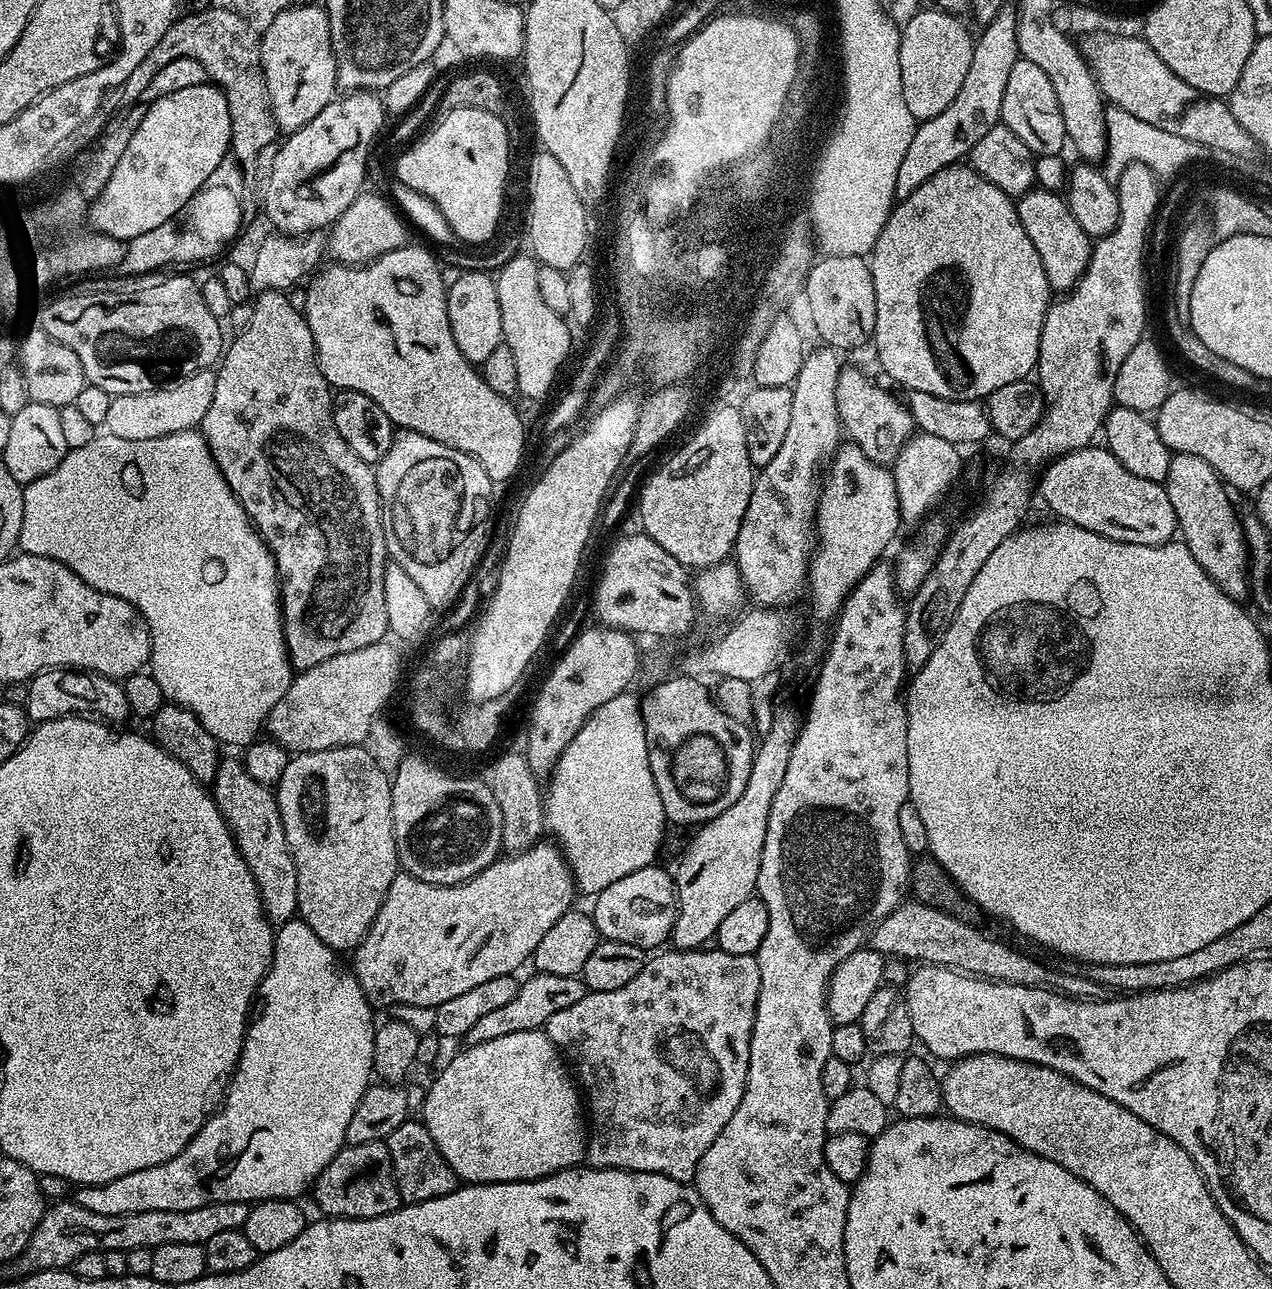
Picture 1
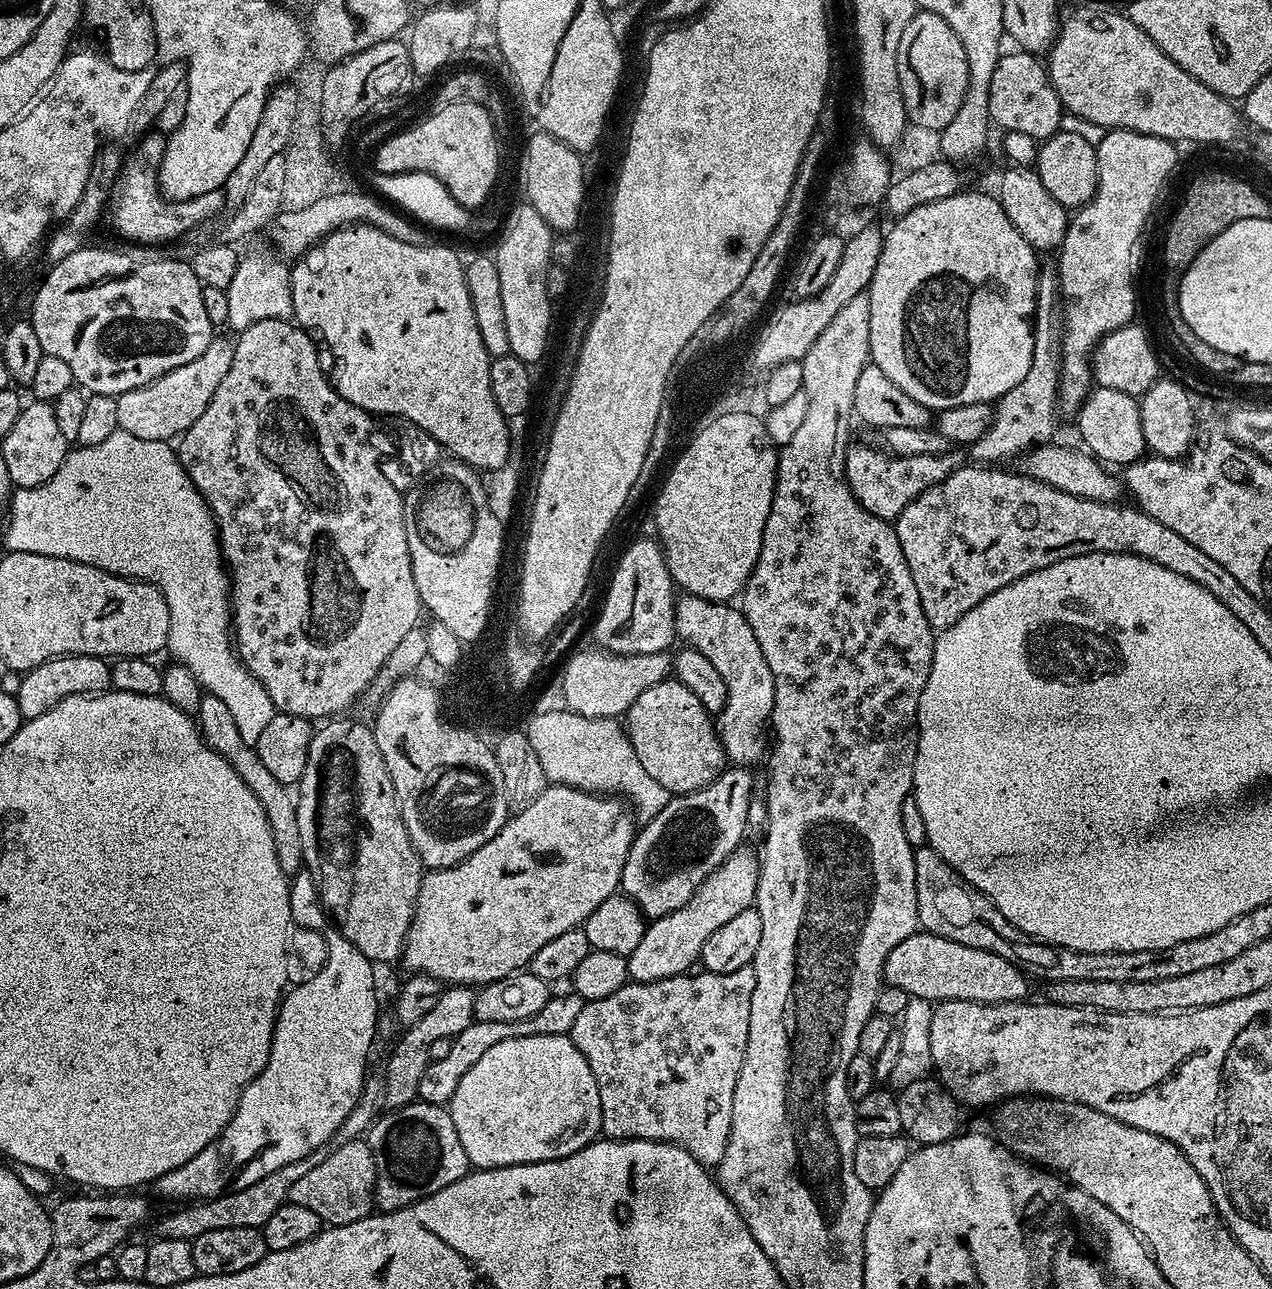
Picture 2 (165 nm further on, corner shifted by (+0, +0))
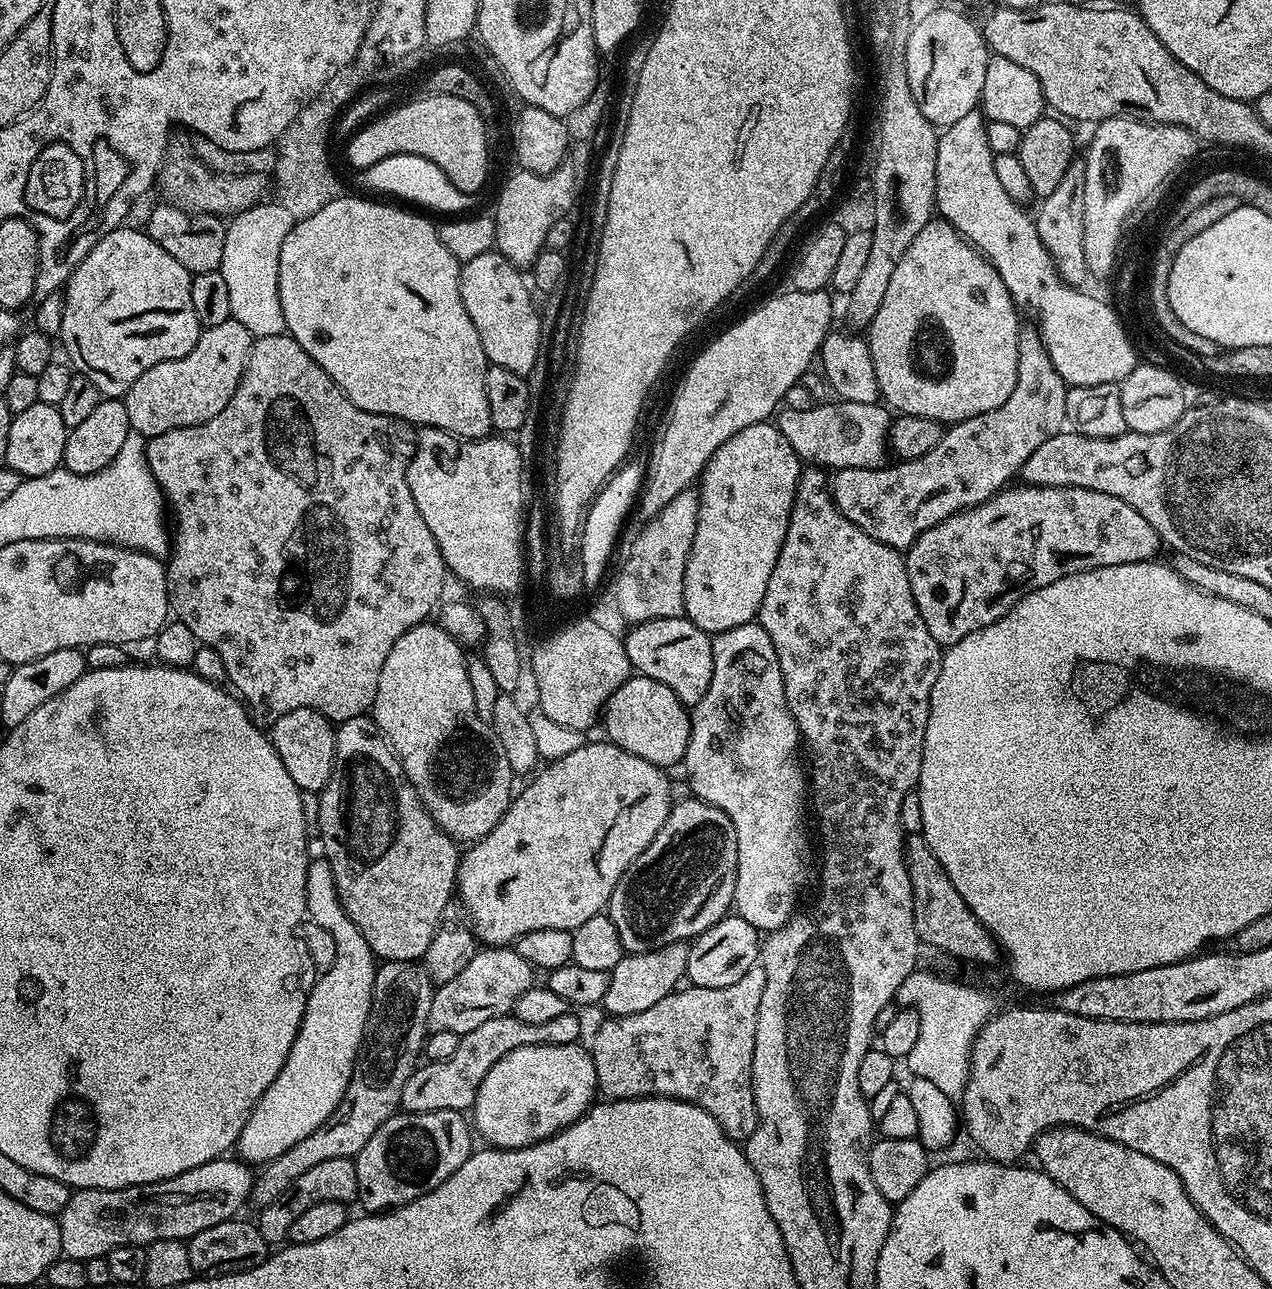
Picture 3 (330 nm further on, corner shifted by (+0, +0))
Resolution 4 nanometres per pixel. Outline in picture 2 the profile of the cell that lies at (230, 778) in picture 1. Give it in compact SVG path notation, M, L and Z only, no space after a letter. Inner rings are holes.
M230 722L223 723L201 723L199 725L200 735L204 737L204 741L211 748L218 754L222 754L222 758L226 758L226 762L230 762L230 766L234 766L238 778L242 778L242 782L246 782L246 786L250 786L250 790L254 790L254 798L258 798L258 802L262 802L262 810L266 810L266 818L270 822L270 830L274 834L274 850L278 850L278 862L282 866L282 870L289 874L301 871L305 867L302 854L302 834L298 834L296 801L289 785L278 782L278 778L274 778L274 774L270 774L270 770L266 770L266 766L262 766L262 758L258 758L255 747L246 743L242 734L238 734L238 726L234 726Z

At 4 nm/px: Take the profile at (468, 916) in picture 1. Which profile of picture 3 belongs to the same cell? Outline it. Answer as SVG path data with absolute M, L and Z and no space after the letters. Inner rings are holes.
M581 742L578 750L570 750L570 754L545 763L525 783L529 784L521 792L519 789L515 793L512 803L508 805L506 814L500 819L498 826L494 826L494 830L490 834L486 834L482 839L475 841L469 847L472 848L469 852L465 851L461 855L460 865L456 871L456 892L458 893L458 900L464 903L465 910L472 915L470 927L481 945L508 946L518 938L522 938L522 934L530 934L530 930L546 930L549 928L550 930L571 932L573 928L582 926L582 922L586 922L589 918L601 915L607 909L608 899L614 890L614 886L618 886L618 882L624 871L630 866L630 862L634 862L634 858L638 858L638 854L642 854L642 850L646 850L646 846L650 846L650 842L654 842L654 834L658 834L658 830L662 830L662 822L666 822L674 803L672 780L668 776L669 773L658 767L657 764L646 762L646 758L638 758L634 754L622 750L617 744L603 743L588 744L588 742Z

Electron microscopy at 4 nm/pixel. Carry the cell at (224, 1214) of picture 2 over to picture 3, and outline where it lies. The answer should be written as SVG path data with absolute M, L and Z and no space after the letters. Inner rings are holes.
M386 960L376 969L374 978L374 990L372 991L372 1009L368 1015L368 1021L364 1024L364 1037L360 1043L360 1053L354 1062L354 1071L350 1082L346 1086L346 1094L342 1094L342 1102L338 1102L338 1110L314 1130L302 1142L294 1142L290 1150L278 1154L278 1158L269 1160L267 1164L259 1169L258 1175L253 1179L250 1195L251 1203L256 1203L257 1209L270 1206L290 1182L295 1182L299 1176L306 1174L306 1170L311 1170L313 1166L318 1166L321 1162L326 1162L329 1158L353 1159L370 1142L370 1138L392 1116L396 1115L400 1108L402 1098L402 1086L410 1078L410 1074L418 1066L424 1051L424 1041L429 1034L428 1015L430 1014L430 1004L436 993L432 975L426 971L423 963L414 960Z

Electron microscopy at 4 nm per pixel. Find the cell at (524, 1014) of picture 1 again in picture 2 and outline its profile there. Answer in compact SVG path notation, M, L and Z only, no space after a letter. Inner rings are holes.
M565 990L561 996L549 995L546 1006L542 1006L542 1010L538 1010L538 1014L534 1014L525 1020L519 1020L518 1022L482 1022L473 1019L472 1024L466 1026L466 1030L462 1030L458 1035L452 1037L452 1045L446 1053L446 1058L433 1060L424 1067L422 1082L418 1082L419 1099L426 1104L447 1105L454 1094L454 1090L458 1090L458 1082L462 1082L466 1070L470 1070L470 1066L474 1066L474 1062L478 1062L478 1058L482 1058L482 1054L486 1054L486 1050L490 1050L490 1046L498 1046L498 1042L506 1042L510 1038L518 1038L519 1036L569 1035L585 1003L586 1001L578 993Z

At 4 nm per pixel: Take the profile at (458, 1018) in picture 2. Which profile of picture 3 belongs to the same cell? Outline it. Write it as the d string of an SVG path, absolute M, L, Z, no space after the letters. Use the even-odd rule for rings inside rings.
M484 946L466 962L466 967L450 982L439 985L430 1004L428 1026L431 1031L450 1030L465 1036L470 1030L490 1022L490 1018L507 1016L513 1011L522 994L533 987L534 969L526 958L516 953L512 946Z

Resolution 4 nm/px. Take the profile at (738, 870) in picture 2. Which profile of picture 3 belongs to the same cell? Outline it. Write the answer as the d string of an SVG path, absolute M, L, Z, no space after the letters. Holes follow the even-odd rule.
M682 943L662 946L658 950L649 952L626 954L618 962L618 966L614 966L608 973L610 986L606 989L603 1011L606 1010L608 1016L639 1014L641 1010L650 1010L654 1002L659 1002L660 999L677 991L688 970L688 950L689 945Z

